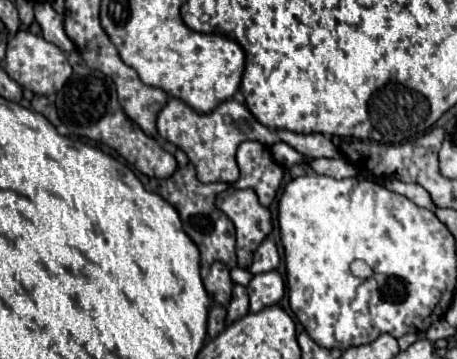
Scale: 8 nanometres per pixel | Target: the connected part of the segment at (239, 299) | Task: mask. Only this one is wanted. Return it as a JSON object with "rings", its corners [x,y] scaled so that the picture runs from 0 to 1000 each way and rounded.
{"rings":[[[512,794],[512,805],[508,805],[508,838],[503,838],[499,866],[495,866],[495,905],[521,894],[538,872],[543,872],[543,816],[538,816],[538,799]]]}

